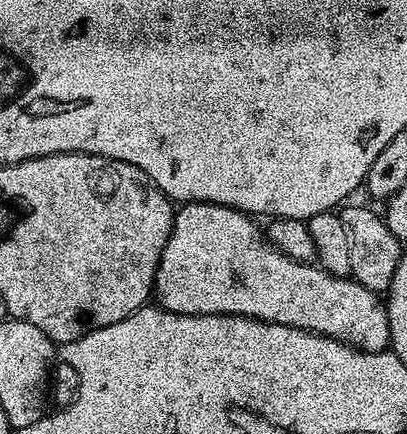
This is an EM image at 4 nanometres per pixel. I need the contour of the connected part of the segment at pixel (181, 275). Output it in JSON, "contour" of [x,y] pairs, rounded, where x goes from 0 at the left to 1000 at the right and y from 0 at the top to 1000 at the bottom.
{"contour":[[[509,463],[450,470],[430,488],[428,521],[383,615],[373,684],[388,710],[452,726],[548,721],[582,730],[624,730],[631,740],[759,758],[799,776],[848,786],[853,795],[867,795],[892,813],[936,813],[956,797],[958,747],[948,698],[934,689],[931,677],[909,675],[904,661],[875,645],[811,638],[801,657],[801,721],[771,721],[774,613],[695,588],[676,565],[663,562],[639,518],[634,528],[631,514],[636,516],[617,493],[595,491],[570,477],[523,472]]]}

